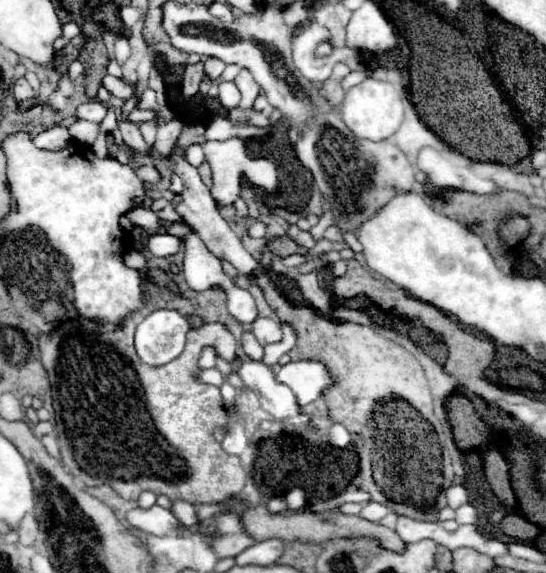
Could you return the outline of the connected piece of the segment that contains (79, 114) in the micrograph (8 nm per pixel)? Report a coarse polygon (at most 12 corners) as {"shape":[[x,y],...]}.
{"shape":[[89,101],[75,111],[77,119],[101,123],[107,115],[107,105]]}

